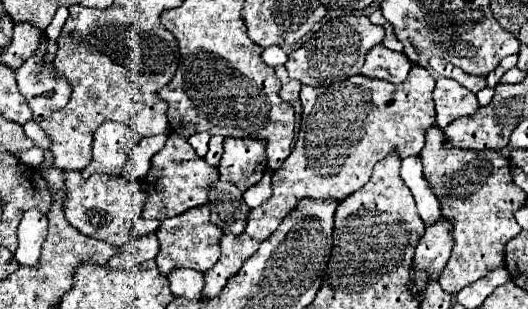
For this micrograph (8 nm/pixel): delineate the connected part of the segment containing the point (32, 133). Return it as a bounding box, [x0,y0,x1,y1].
[23,120,51,164]

